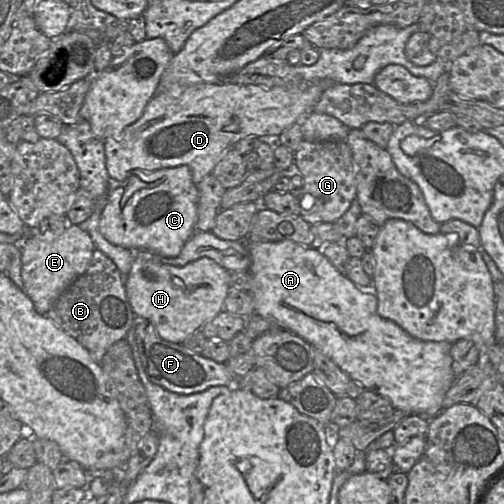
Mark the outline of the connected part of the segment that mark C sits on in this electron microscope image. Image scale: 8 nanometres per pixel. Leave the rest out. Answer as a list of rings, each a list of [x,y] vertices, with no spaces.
[[[187,165],[152,171],[132,170],[122,185],[113,190],[103,209],[99,231],[115,246],[128,250],[147,251],[164,258],[177,257],[195,231],[199,192]]]

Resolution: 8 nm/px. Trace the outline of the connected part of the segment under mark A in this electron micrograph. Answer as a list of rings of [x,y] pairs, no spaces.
[[[246,240],[251,264],[251,295],[255,314],[267,318],[279,328],[288,330],[310,345],[320,349],[351,380],[388,399],[396,410],[407,415],[421,415],[428,419],[442,410],[447,391],[455,382],[450,355],[452,344],[448,342],[421,341],[410,336],[393,321],[377,313],[377,297],[363,292],[346,275],[341,274],[322,254],[321,249],[303,246],[291,240],[276,242],[252,242]]]

